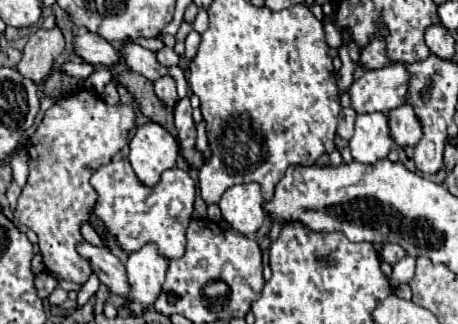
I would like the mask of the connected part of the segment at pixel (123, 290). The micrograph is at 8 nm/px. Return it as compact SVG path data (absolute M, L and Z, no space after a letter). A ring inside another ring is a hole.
M89 242L79 244L79 254L85 256L91 262L93 272L99 276L99 280L113 292L119 294L121 298L129 300L129 284L127 284L127 270L125 264L109 252L109 248L95 248Z

